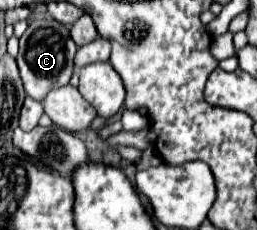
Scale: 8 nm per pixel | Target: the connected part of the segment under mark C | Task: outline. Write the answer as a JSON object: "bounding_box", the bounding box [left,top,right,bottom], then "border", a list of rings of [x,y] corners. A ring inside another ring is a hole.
{"bounding_box":[17,17,77,101],"border":[[[53,17],[29,21],[27,31],[19,39],[19,55],[17,55],[17,65],[19,65],[27,95],[37,101],[43,101],[51,89],[67,85],[75,69],[73,65],[75,51],[77,51],[77,45],[73,43],[69,29],[63,23],[57,23]]]}

